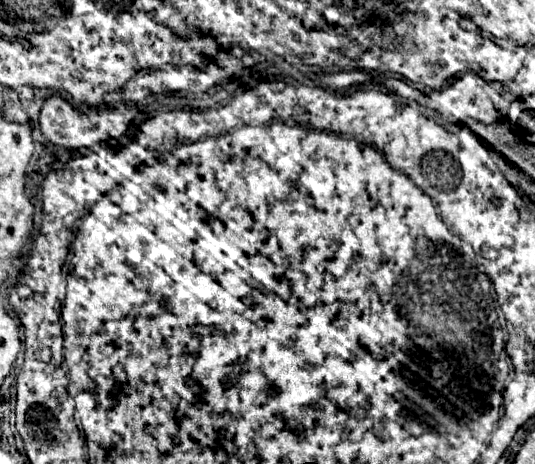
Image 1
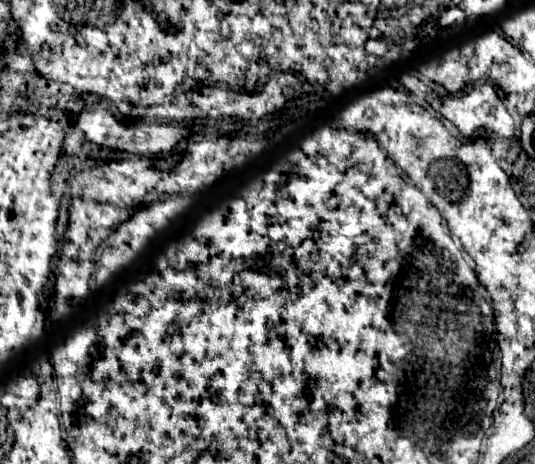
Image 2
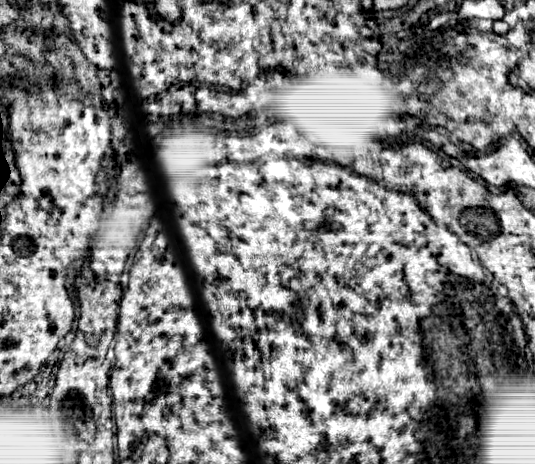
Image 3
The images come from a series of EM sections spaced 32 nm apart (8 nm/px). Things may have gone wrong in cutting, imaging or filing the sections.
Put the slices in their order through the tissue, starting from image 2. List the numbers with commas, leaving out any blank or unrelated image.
2, 3, 1

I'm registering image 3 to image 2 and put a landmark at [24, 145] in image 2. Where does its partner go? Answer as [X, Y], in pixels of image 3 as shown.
[67, 144]

